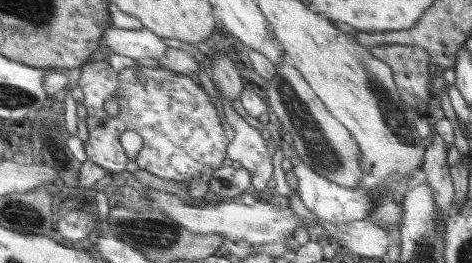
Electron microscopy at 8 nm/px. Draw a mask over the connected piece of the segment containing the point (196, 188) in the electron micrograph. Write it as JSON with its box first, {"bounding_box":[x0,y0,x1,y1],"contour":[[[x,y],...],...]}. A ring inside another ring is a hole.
{"bounding_box":[77,60,233,199],"contour":[[[102,60],[83,66],[77,86],[84,94],[87,111],[89,138],[84,142],[87,160],[104,167],[108,173],[122,172],[128,158],[119,136],[123,131],[136,131],[144,143],[135,156],[139,169],[167,181],[185,182],[193,199],[209,195],[212,174],[226,166],[227,147],[233,139],[225,135],[221,103],[205,91],[196,75],[141,65],[115,71],[109,61]],[[111,96],[120,97],[120,112],[113,117],[103,109]]]}

